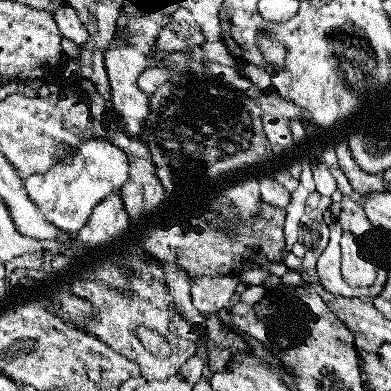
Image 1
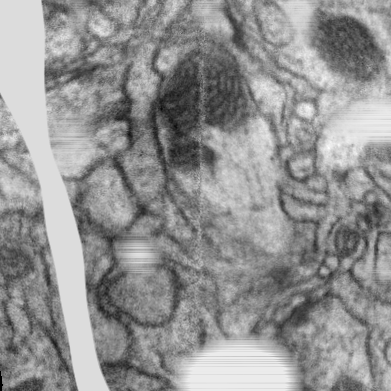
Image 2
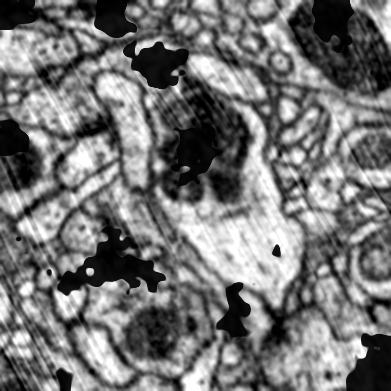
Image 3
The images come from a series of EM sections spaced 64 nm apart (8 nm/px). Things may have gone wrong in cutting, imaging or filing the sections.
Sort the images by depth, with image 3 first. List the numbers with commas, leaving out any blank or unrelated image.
3, 2, 1

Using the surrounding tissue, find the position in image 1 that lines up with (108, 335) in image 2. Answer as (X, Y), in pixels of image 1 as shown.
(83, 309)

